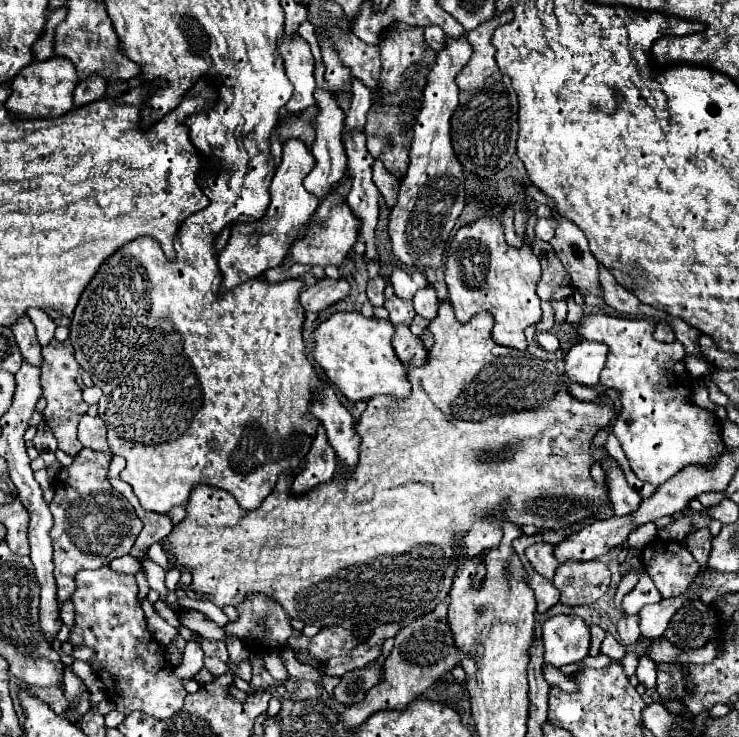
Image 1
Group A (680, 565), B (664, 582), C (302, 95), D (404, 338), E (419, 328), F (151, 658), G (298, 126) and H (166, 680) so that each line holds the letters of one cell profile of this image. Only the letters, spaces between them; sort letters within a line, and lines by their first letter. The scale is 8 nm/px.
A B
C
D
E
F H
G

